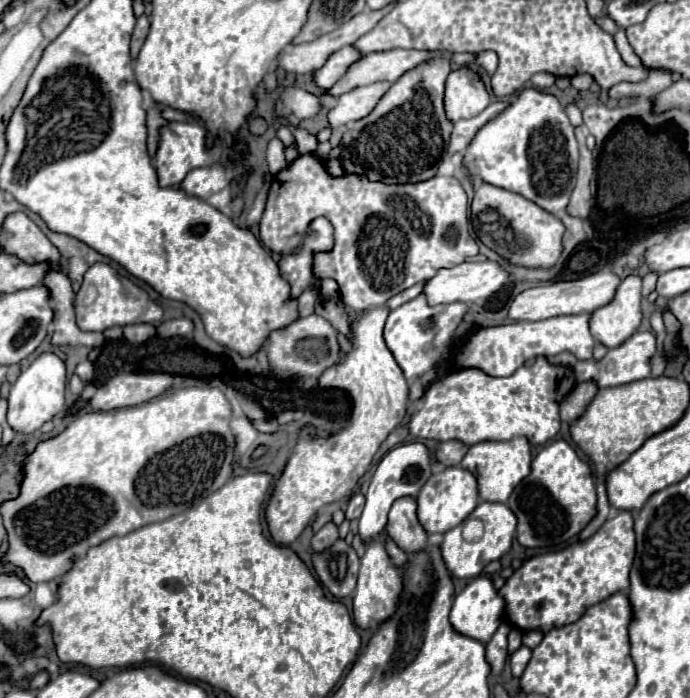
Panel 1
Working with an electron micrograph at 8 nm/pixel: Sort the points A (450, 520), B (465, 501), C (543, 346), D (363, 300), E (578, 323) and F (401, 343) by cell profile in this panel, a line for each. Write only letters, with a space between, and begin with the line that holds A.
A B
C E
D
F

